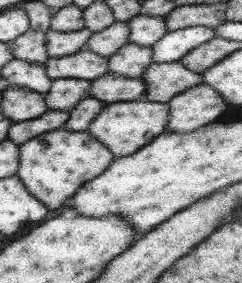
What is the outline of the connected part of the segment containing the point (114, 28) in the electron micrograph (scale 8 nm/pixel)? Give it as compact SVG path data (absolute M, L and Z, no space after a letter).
M113 22L103 30L91 33L84 49L90 50L97 56L110 57L129 40L129 27L126 22Z

